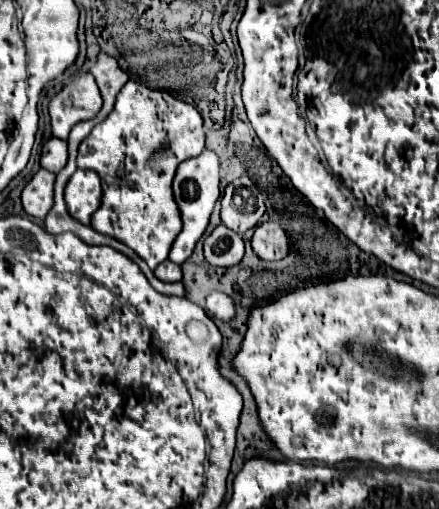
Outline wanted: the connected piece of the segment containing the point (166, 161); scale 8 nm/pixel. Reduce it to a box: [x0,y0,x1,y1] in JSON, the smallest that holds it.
[78,80,204,270]

